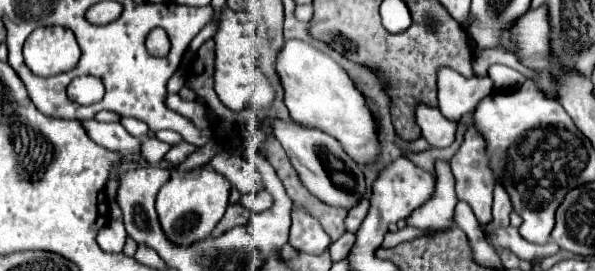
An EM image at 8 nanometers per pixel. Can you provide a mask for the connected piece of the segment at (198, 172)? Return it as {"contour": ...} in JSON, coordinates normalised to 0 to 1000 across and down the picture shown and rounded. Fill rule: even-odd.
{"contour":[[[336,613],[323,635],[292,635],[286,672],[269,694],[262,731],[262,782],[279,878],[286,878],[292,908],[323,908],[326,893],[343,886],[380,782],[383,708],[387,672],[360,627]]]}

